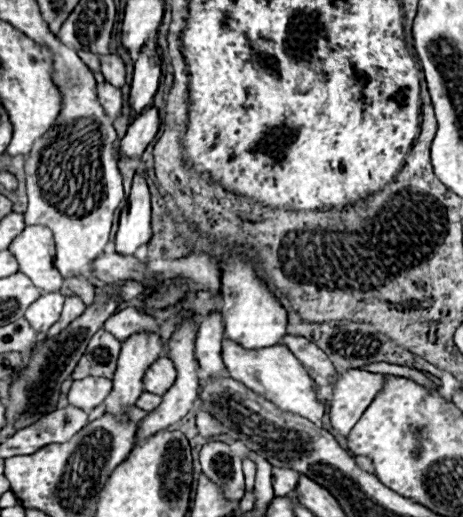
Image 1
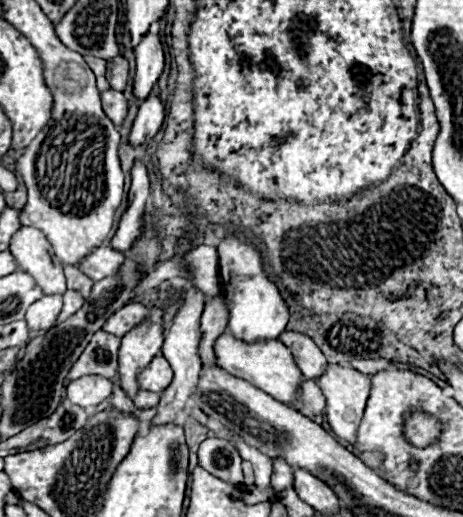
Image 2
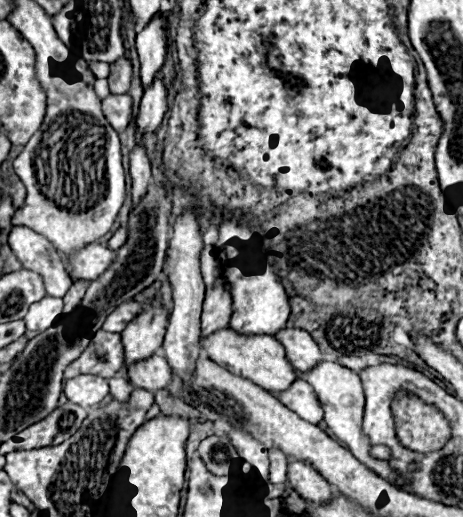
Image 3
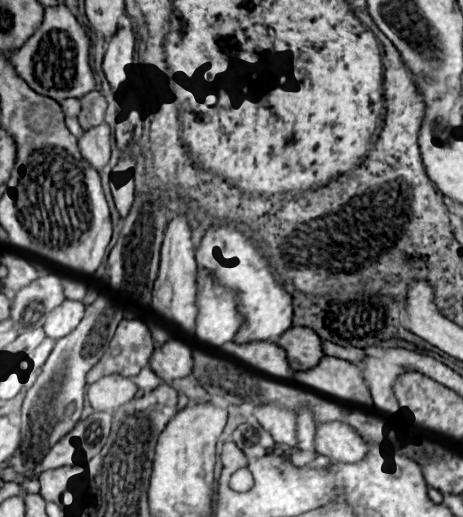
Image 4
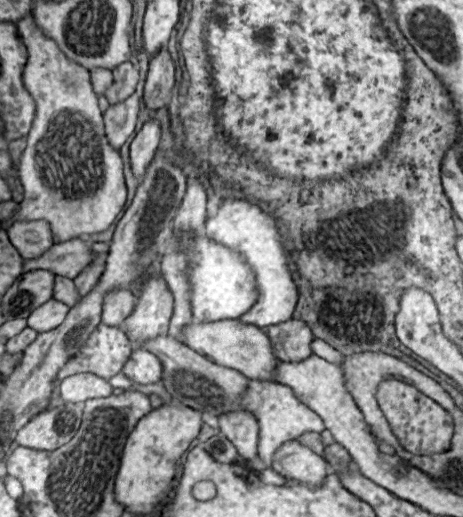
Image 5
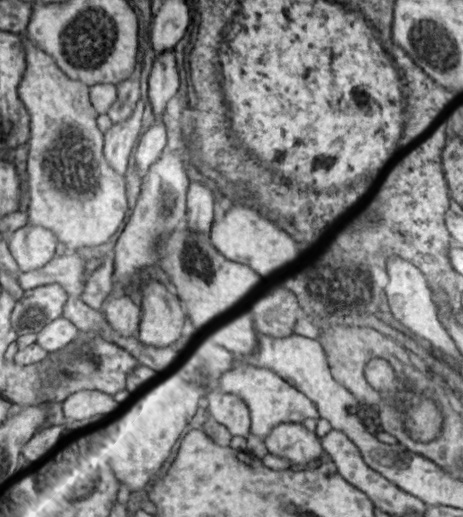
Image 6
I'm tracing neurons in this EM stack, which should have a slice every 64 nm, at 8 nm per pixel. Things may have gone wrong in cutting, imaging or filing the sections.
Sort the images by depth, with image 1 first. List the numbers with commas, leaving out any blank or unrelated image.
1, 2, 3, 4, 5, 6

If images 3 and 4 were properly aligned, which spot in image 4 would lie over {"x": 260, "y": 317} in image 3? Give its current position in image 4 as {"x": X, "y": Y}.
{"x": 262, "y": 328}

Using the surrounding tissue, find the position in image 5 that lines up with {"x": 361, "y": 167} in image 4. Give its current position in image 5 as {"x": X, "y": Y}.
{"x": 379, "y": 174}

